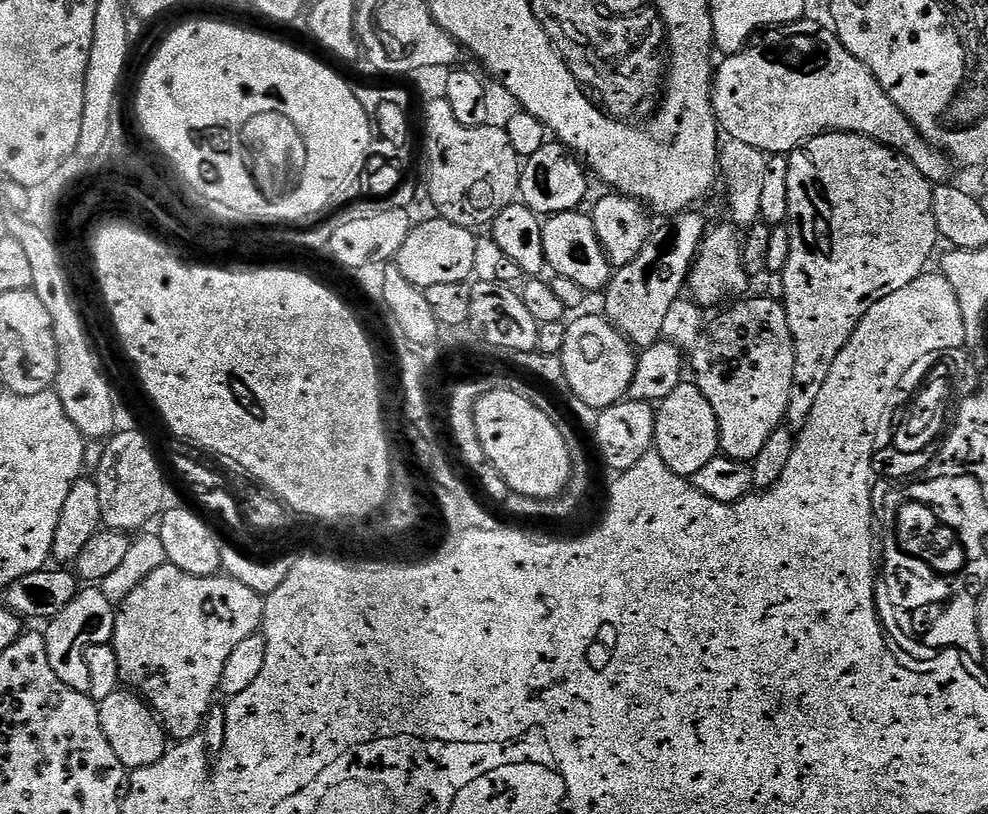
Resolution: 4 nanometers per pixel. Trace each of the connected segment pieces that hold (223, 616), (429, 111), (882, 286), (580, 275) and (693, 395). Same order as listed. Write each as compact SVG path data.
M166 563L158 570L154 570L154 574L150 574L150 578L146 578L146 582L142 582L142 586L138 586L138 590L134 590L134 594L130 594L130 598L126 598L126 602L119 605L114 634L110 643L114 654L118 654L120 679L129 689L135 690L143 699L147 700L156 717L160 719L160 725L173 741L189 740L191 736L201 735L210 706L217 699L220 692L222 669L230 659L230 653L238 647L243 639L255 636L261 631L264 623L264 602L265 597L254 594L254 590L250 590L250 586L244 586L242 582L238 582L227 574L195 576L194 574L186 574L186 570L178 570L173 564Z
M443 98L432 100L424 108L424 152L428 155L428 196L442 219L471 230L491 225L497 214L517 199L520 191L522 158L510 146L507 127L495 128L495 123L486 126L462 126L450 110L450 102Z
M823 132L820 136L810 138L801 148L787 153L786 157L789 162L789 214L786 227L790 238L790 258L786 258L786 266L782 273L784 279L782 303L786 310L786 318L790 322L790 334L794 338L794 382L790 386L786 424L793 433L798 434L808 426L810 410L814 410L814 402L818 402L818 394L822 391L826 378L830 378L834 358L842 354L842 346L850 342L850 334L854 334L858 322L866 318L866 310L870 310L874 302L882 302L886 294L894 294L894 290L902 290L902 286L910 286L914 278L924 275L929 267L928 259L936 248L936 242L938 243L938 235L932 209L933 185L899 152L894 152L870 138L853 132Z
M587 211L559 212L547 217L543 221L542 247L547 267L557 276L578 282L578 286L582 286L586 294L603 293L612 280L612 263L604 253L602 242L598 242L594 222Z
M681 382L665 400L659 401L654 451L666 466L670 466L670 470L674 470L674 474L685 478L698 474L698 470L720 452L718 418L710 402L706 402L706 394L702 394L694 382Z

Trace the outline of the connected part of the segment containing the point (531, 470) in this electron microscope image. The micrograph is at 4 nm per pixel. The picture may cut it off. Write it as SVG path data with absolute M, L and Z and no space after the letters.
M512 388L490 390L476 402L473 420L485 458L497 468L510 492L538 499L560 498L571 481L567 442L558 426L523 391L515 392Z

